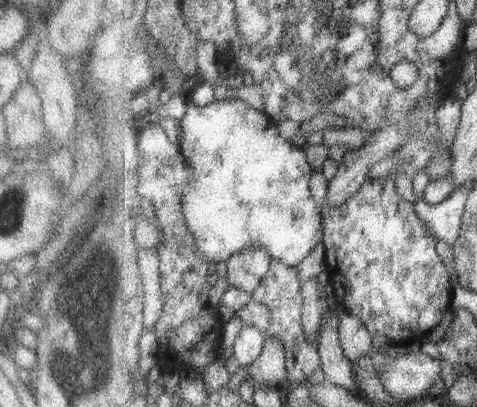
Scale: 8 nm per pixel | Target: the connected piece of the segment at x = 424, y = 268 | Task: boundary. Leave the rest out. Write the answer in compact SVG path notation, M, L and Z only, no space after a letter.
M394 178L369 181L345 204L338 206L330 206L327 198L323 206L327 208L327 213L324 215L325 235L322 243L329 284L337 303L356 314L372 335L403 341L404 338L413 340L415 336L429 332L443 320L447 312L453 312L453 288L447 264L437 252L439 240L434 232L430 235L425 229L430 225L417 216L416 203L403 200L393 182Z

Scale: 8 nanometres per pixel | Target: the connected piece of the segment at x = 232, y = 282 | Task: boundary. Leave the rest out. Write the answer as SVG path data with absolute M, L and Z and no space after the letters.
M248 248L228 258L229 286L245 292L255 292L270 271L272 258L264 248Z

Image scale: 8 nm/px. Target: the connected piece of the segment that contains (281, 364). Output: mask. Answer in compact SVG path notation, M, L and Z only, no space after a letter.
M276 336L265 341L261 356L248 365L249 382L255 390L276 388L289 376L284 344Z

